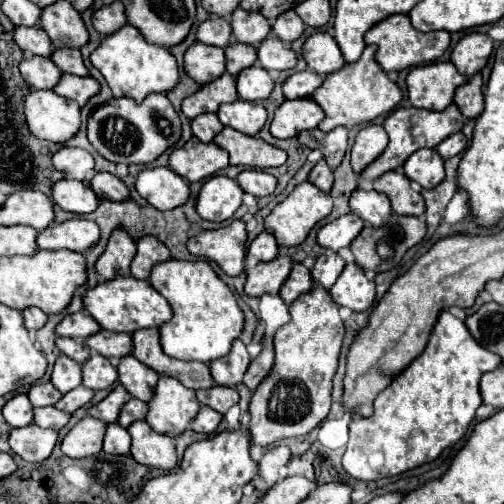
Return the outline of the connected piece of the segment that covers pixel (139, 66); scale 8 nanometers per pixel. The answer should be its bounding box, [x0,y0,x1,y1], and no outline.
[89,24,179,102]

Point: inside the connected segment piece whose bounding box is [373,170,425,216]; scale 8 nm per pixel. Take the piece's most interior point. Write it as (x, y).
(395, 185)

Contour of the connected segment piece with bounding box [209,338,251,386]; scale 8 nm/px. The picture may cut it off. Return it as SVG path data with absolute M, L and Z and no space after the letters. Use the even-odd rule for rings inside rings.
M237 338L233 342L233 348L229 350L229 356L209 362L211 376L221 386L237 386L243 380L243 374L245 374L249 362L251 362L251 358L245 350L245 344Z

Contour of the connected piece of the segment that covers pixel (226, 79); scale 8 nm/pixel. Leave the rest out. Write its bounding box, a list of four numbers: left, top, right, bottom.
[181,74,237,118]

